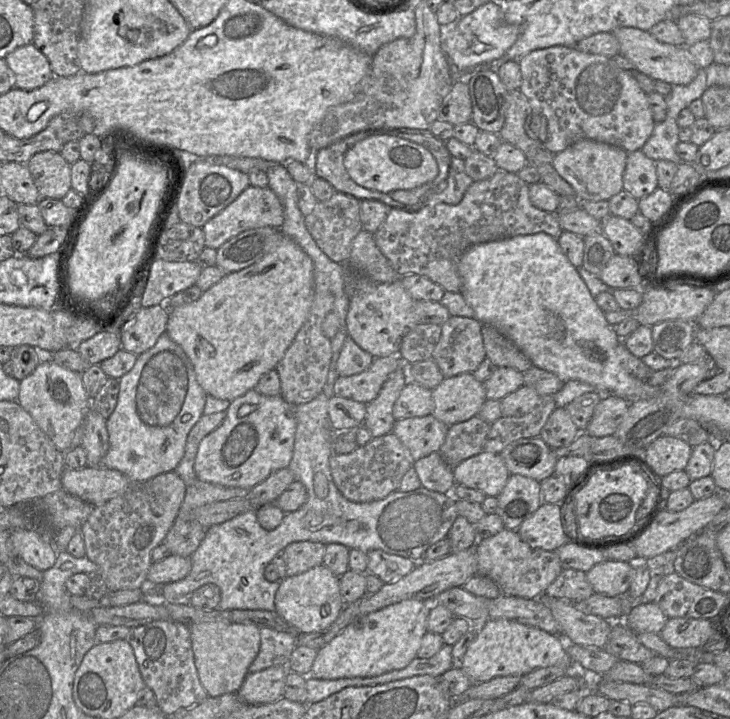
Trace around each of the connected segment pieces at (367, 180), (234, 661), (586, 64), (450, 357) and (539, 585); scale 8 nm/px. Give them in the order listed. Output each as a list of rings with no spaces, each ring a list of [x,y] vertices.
[[[371,135],[357,142],[345,153],[344,166],[356,184],[386,194],[416,188],[438,174],[437,162],[427,149],[392,135]]]
[[[205,622],[189,626],[195,666],[209,697],[239,691],[260,649],[260,627],[232,622]]]
[[[551,46],[548,48],[537,49],[529,52],[528,54],[526,54],[518,60],[518,64],[520,66],[520,72],[522,76],[522,83],[518,89],[528,99],[528,115],[531,115],[532,112],[541,113],[539,114],[539,134],[534,134],[531,130],[528,129],[527,135],[531,139],[538,141],[550,152],[554,154],[559,153],[580,139],[592,139],[596,141],[609,143],[611,145],[619,146],[627,152],[631,152],[641,149],[647,141],[647,139],[650,137],[655,125],[655,121],[652,116],[648,100],[648,94],[641,89],[637,80],[631,75],[631,73],[627,70],[620,68],[612,57],[601,54],[582,52],[576,49],[575,47]]]
[[[451,316],[441,325],[441,337],[432,359],[445,378],[472,373],[484,361],[482,325],[475,318],[461,316]]]
[[[503,529],[496,535],[478,540],[476,544],[478,574],[493,580],[501,589],[502,594],[527,599],[538,599],[544,595],[546,588],[562,571],[562,566],[556,551],[545,551],[533,548],[524,542],[516,530]]]

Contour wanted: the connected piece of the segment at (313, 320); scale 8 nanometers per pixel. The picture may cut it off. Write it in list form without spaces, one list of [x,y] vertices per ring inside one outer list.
[[[314,293],[307,320],[297,332],[292,344],[275,368],[281,382],[280,396],[292,405],[311,402],[322,393],[327,382],[331,370],[332,349],[331,339],[323,334],[322,324],[326,315],[333,310],[333,307],[334,297],[331,293]]]

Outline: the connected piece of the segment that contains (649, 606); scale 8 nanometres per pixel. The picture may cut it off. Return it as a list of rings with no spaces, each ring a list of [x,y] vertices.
[[[654,602],[635,605],[622,620],[636,634],[659,634],[668,618]]]

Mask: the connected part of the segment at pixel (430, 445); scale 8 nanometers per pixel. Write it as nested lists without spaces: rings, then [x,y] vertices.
[[[433,415],[396,420],[392,433],[409,450],[414,461],[439,452],[449,426]]]

